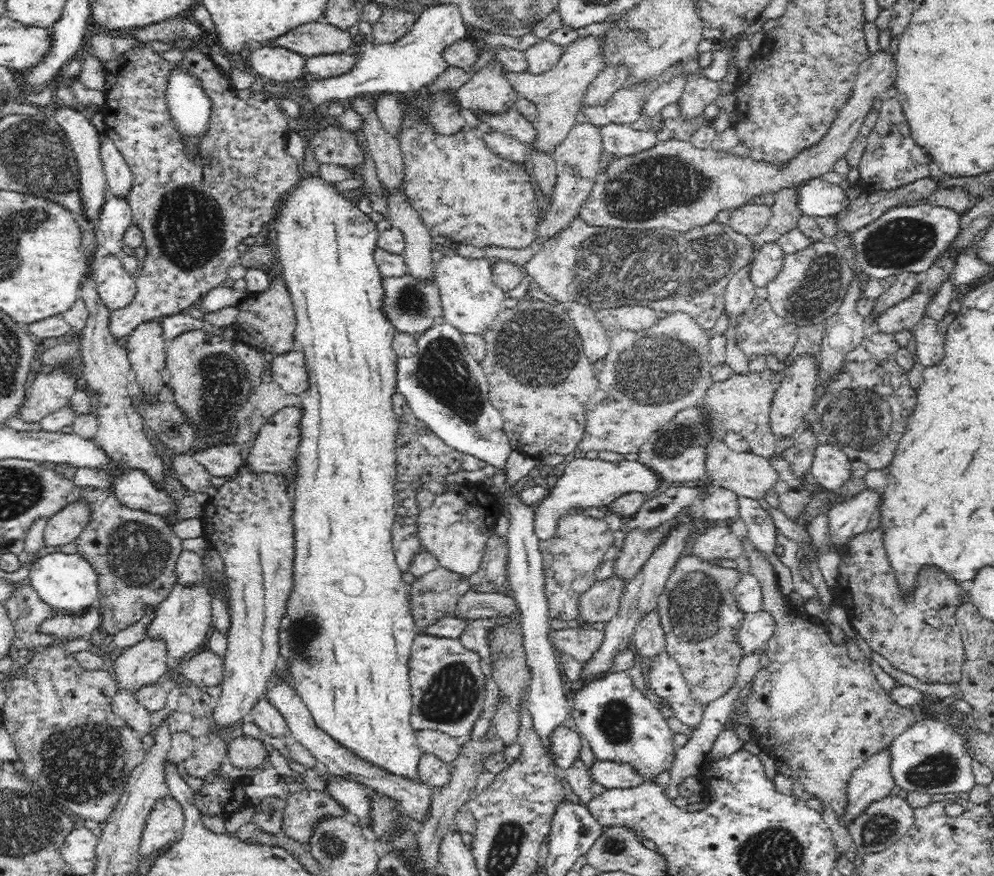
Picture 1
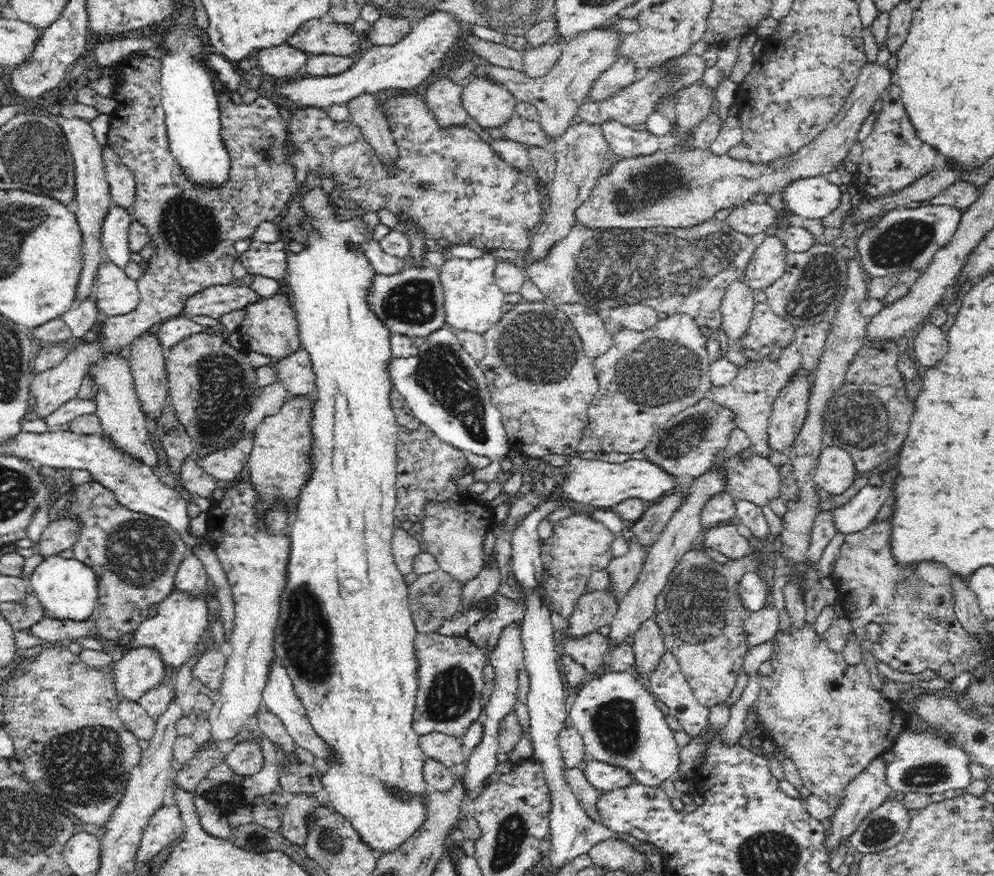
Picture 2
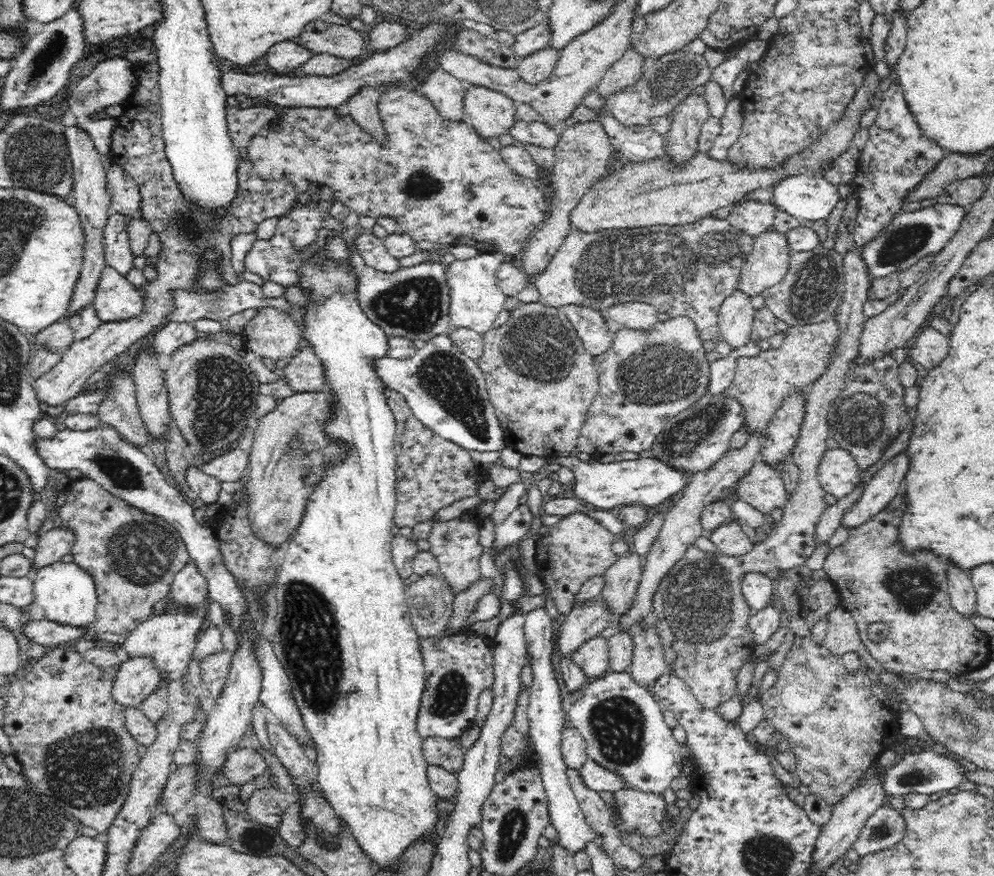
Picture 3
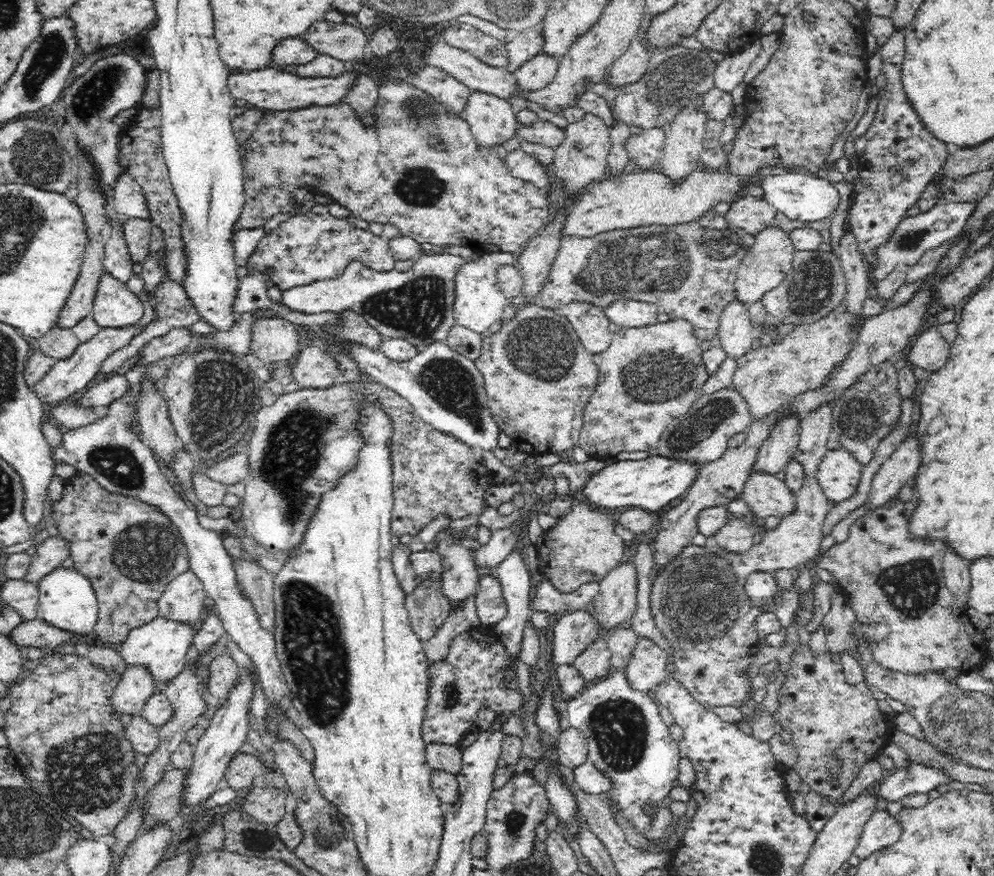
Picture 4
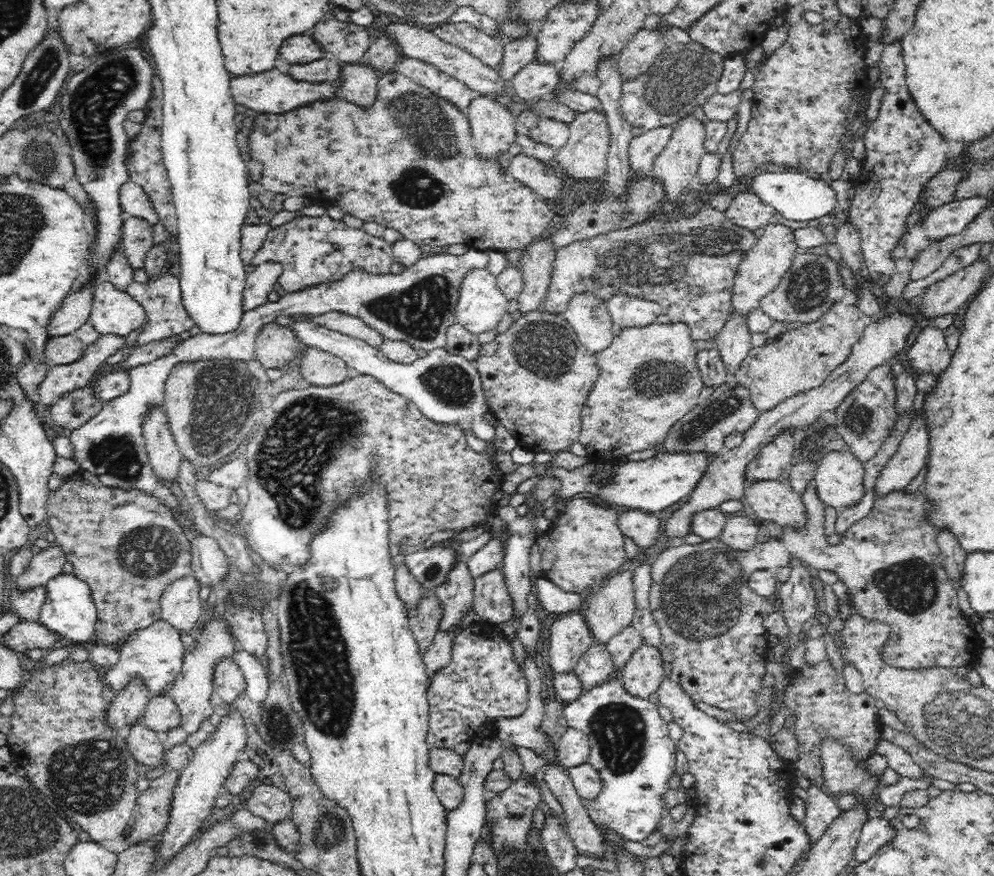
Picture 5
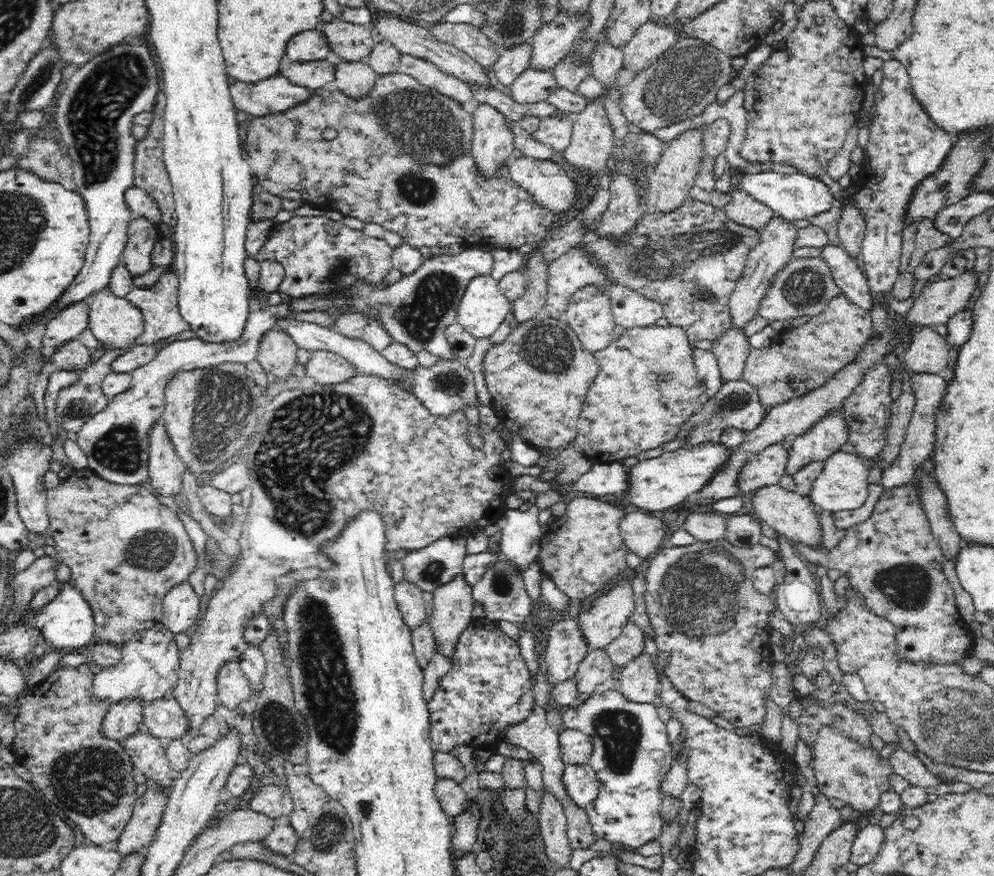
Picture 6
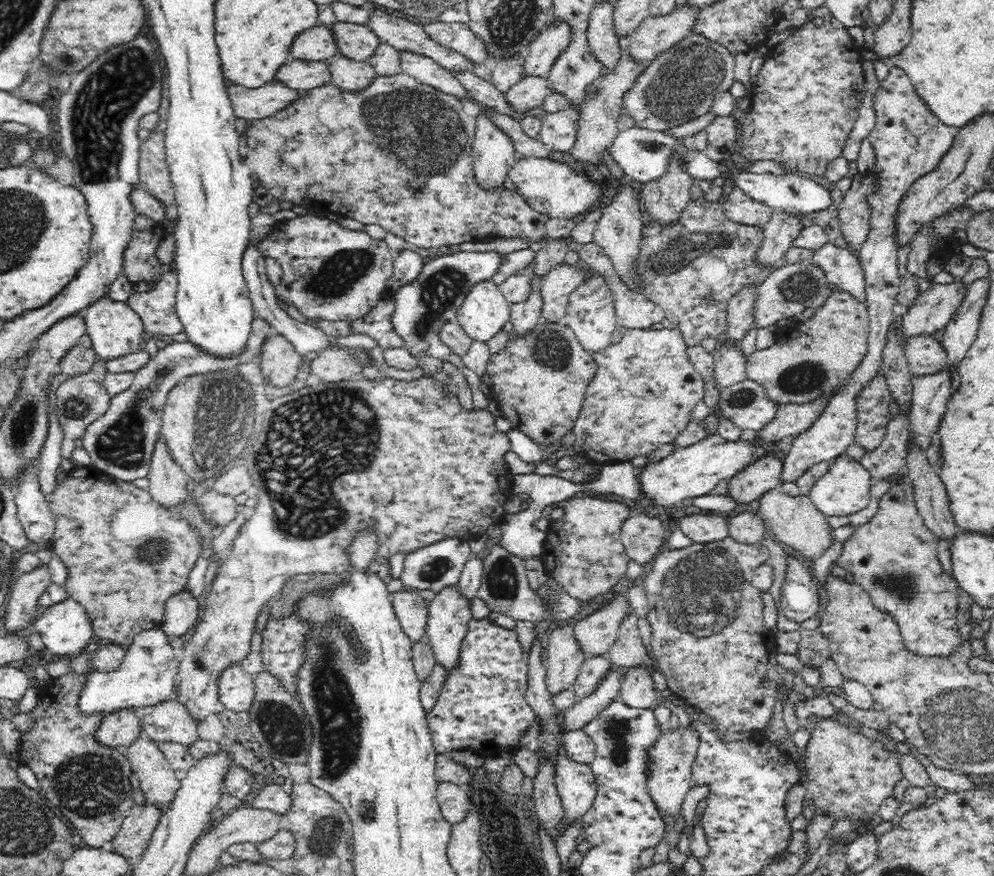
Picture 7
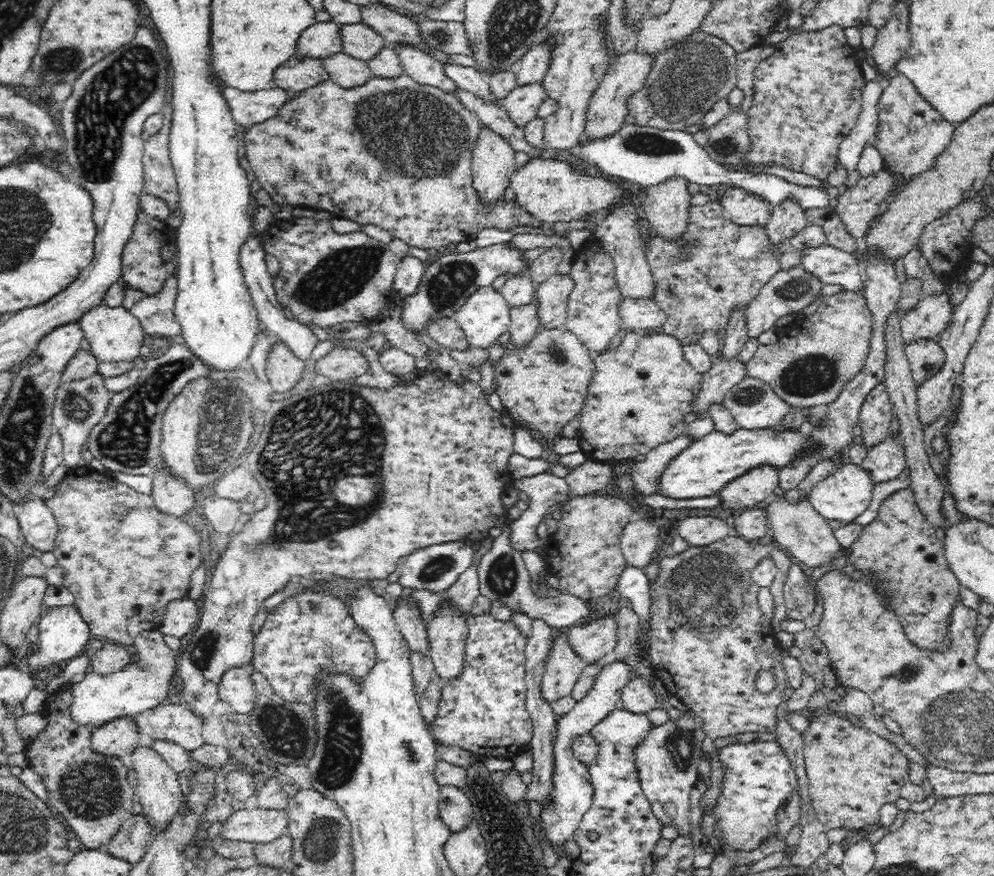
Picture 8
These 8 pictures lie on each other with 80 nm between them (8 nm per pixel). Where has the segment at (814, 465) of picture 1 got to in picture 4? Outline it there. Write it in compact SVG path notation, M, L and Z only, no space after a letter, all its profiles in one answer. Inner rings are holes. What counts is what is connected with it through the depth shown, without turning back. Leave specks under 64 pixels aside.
M828 449L817 470L817 481L829 499L840 502L854 494L861 468L846 449Z

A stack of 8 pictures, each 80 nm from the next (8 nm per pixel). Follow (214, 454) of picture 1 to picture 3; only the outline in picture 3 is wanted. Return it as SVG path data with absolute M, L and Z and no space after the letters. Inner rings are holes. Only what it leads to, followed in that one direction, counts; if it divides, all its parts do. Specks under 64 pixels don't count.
M240 449L238 452L230 450L223 456L216 456L208 462L204 462L201 469L221 482L236 482L242 478L248 460L249 454L244 450ZM230 454L234 454L234 456L230 456Z

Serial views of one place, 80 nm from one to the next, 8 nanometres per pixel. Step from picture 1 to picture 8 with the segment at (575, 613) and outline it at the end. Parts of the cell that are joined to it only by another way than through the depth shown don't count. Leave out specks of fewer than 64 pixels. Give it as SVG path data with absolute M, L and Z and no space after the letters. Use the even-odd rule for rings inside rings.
M584 495L568 499L560 505L561 518L557 530L549 535L543 550L550 575L559 580L560 590L585 600L606 596L617 588L620 577L628 566L621 549L620 535L627 522L635 517L632 507L624 499L611 496Z

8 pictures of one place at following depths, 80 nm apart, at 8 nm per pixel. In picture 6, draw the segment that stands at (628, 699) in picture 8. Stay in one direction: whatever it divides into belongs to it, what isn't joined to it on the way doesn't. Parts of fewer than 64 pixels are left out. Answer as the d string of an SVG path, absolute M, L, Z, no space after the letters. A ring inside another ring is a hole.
M642 650L639 656L622 667L620 691L634 702L657 703L660 677L663 670L652 660L650 652Z

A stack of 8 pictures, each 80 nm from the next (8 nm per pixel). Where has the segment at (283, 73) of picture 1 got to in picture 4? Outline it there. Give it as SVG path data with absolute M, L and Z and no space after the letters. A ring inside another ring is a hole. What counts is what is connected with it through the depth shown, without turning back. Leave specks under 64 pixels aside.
M300 37L281 40L270 52L270 62L279 66L296 66L310 62L318 53Z

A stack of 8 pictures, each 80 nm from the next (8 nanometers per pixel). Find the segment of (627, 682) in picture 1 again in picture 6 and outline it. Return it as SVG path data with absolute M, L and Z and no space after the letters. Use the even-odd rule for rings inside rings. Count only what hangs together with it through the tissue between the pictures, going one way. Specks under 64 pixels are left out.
M598 688L594 693L584 695L578 703L561 710L564 726L586 734L592 743L592 754L588 764L592 765L600 779L600 793L585 807L585 811L598 838L628 847L640 847L650 840L657 839L663 825L664 794L659 788L675 762L675 750L668 740L667 724L662 722L658 714L657 703L634 702L626 698L618 688Z

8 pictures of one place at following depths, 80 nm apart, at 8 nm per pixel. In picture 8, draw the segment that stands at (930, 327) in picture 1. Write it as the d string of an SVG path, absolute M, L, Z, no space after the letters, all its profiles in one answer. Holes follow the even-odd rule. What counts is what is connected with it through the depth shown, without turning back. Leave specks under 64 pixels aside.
M920 338L906 343L905 353L909 358L911 373L917 384L936 374L945 361L945 351L931 338Z

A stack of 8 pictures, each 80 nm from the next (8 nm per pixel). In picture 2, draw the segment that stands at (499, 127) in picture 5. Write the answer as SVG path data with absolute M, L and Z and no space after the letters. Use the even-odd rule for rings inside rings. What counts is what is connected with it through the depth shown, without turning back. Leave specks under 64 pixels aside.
M479 71L476 76L472 76L468 82L463 84L460 92L462 106L470 117L473 117L484 129L494 128L508 120L515 113L515 106L518 99L515 97L503 82L498 82L489 72Z

